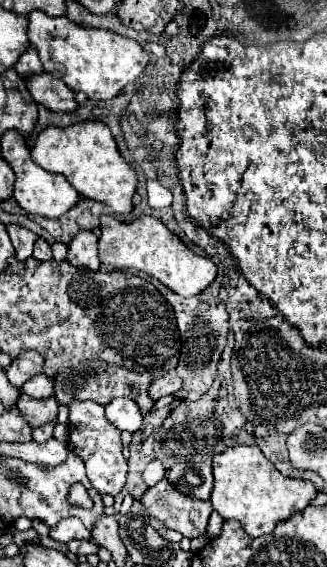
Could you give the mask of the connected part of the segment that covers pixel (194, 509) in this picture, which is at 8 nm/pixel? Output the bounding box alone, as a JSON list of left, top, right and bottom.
[141,479,213,539]

